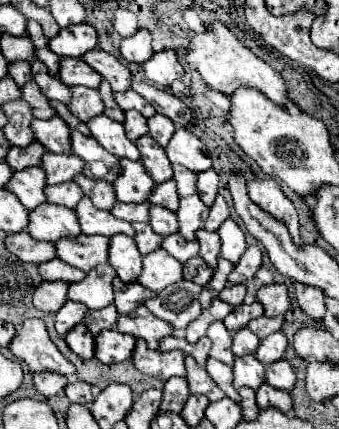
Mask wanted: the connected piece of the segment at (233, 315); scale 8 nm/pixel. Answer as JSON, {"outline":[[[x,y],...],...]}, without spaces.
{"outline":[[[239,305],[239,307],[235,307],[235,309],[223,319],[223,325],[233,333],[233,331],[239,331],[239,329],[247,327],[249,319],[251,319],[249,305]]]}

